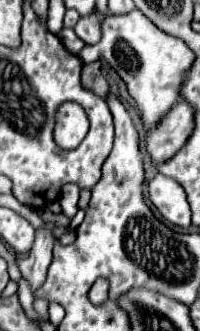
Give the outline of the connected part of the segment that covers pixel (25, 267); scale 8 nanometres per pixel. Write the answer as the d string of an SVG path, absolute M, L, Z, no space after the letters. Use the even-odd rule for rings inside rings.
M47 223L45 229L37 229L37 239L33 245L33 251L23 259L16 258L19 269L23 273L23 279L31 285L31 293L37 293L37 289L45 283L45 273L51 263L51 249L55 243L55 237L51 235L53 225Z

